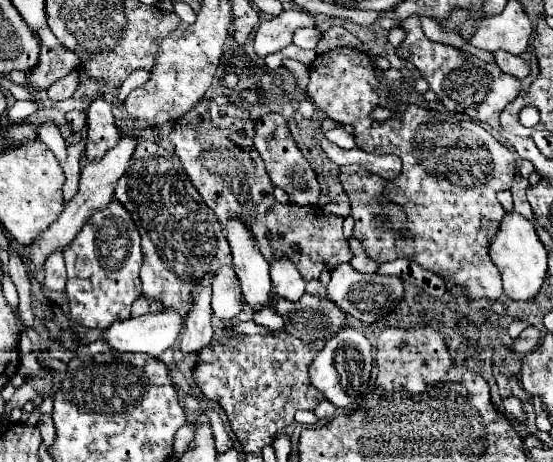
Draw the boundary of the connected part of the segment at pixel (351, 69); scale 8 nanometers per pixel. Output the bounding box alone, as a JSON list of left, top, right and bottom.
[307,47,517,299]

